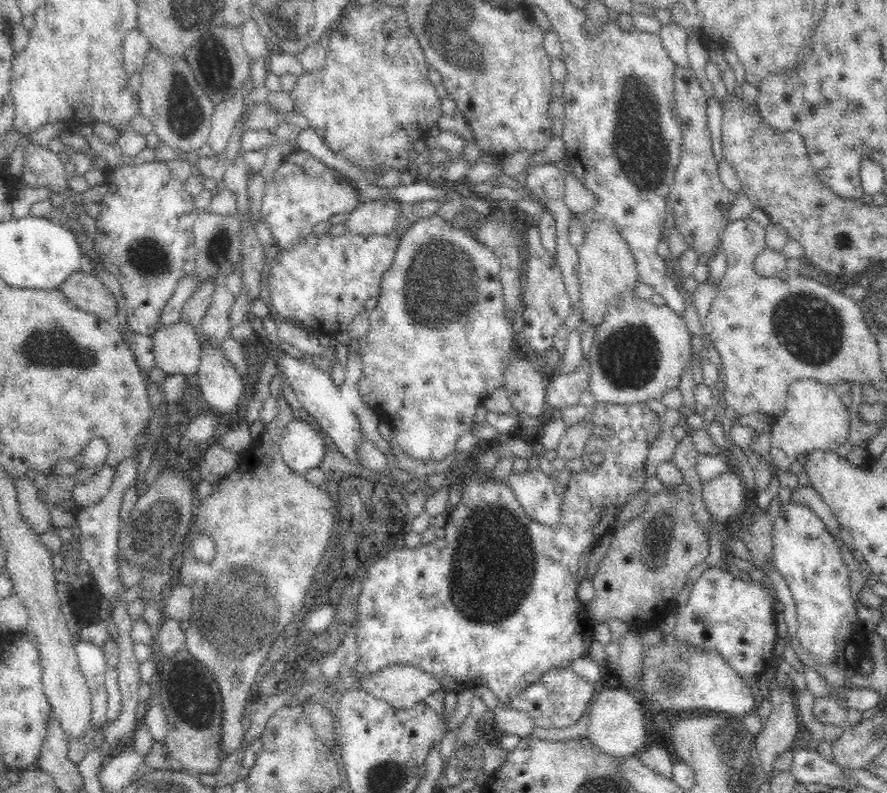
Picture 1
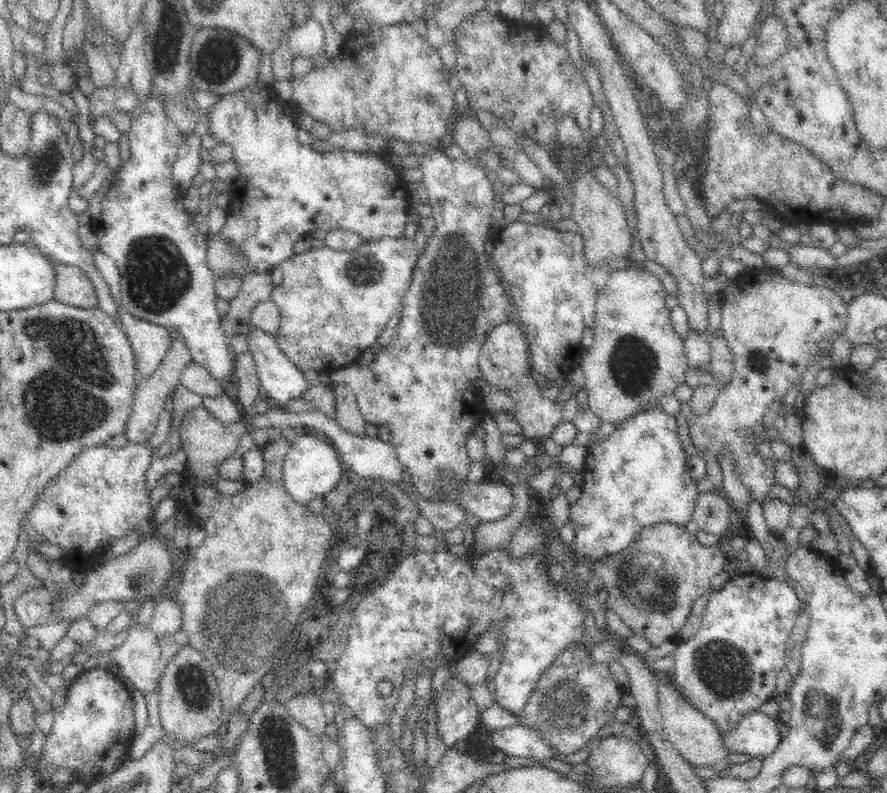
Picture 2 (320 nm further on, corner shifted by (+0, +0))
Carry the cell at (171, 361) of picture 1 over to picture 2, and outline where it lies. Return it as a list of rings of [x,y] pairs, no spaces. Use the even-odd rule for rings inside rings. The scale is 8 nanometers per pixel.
[[[193,362],[183,369],[180,381],[198,397],[216,399],[225,393],[224,381],[212,377],[208,370]]]

